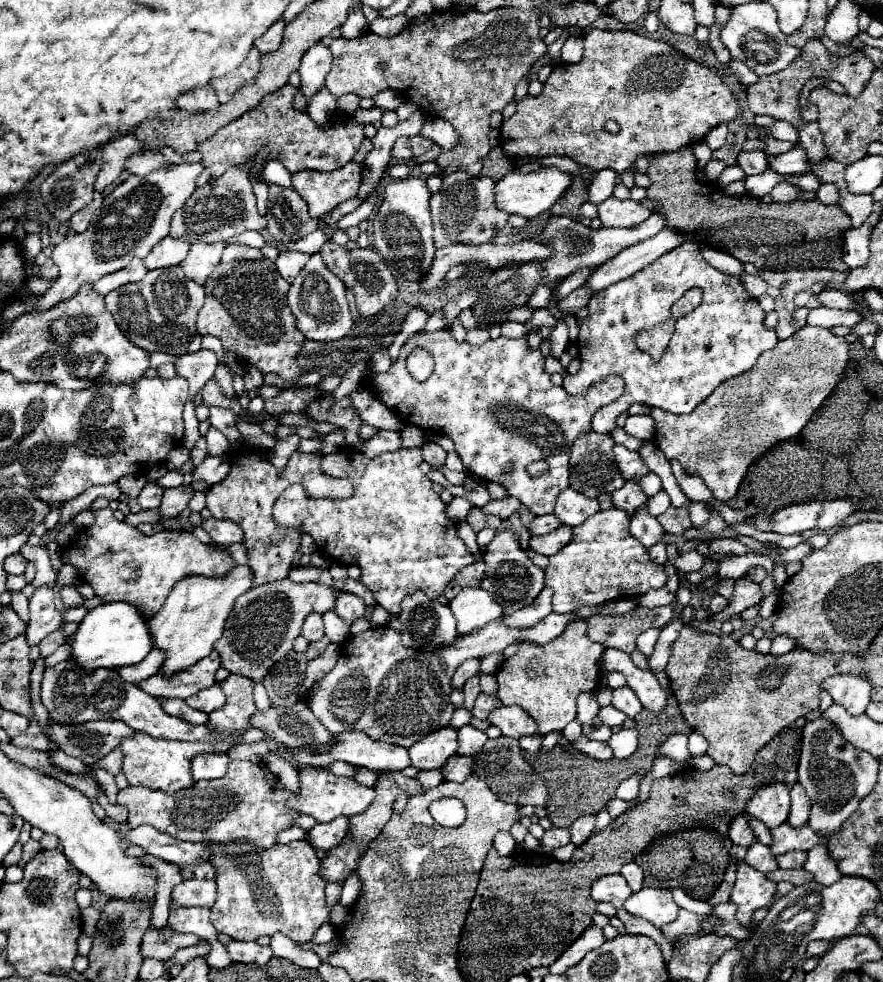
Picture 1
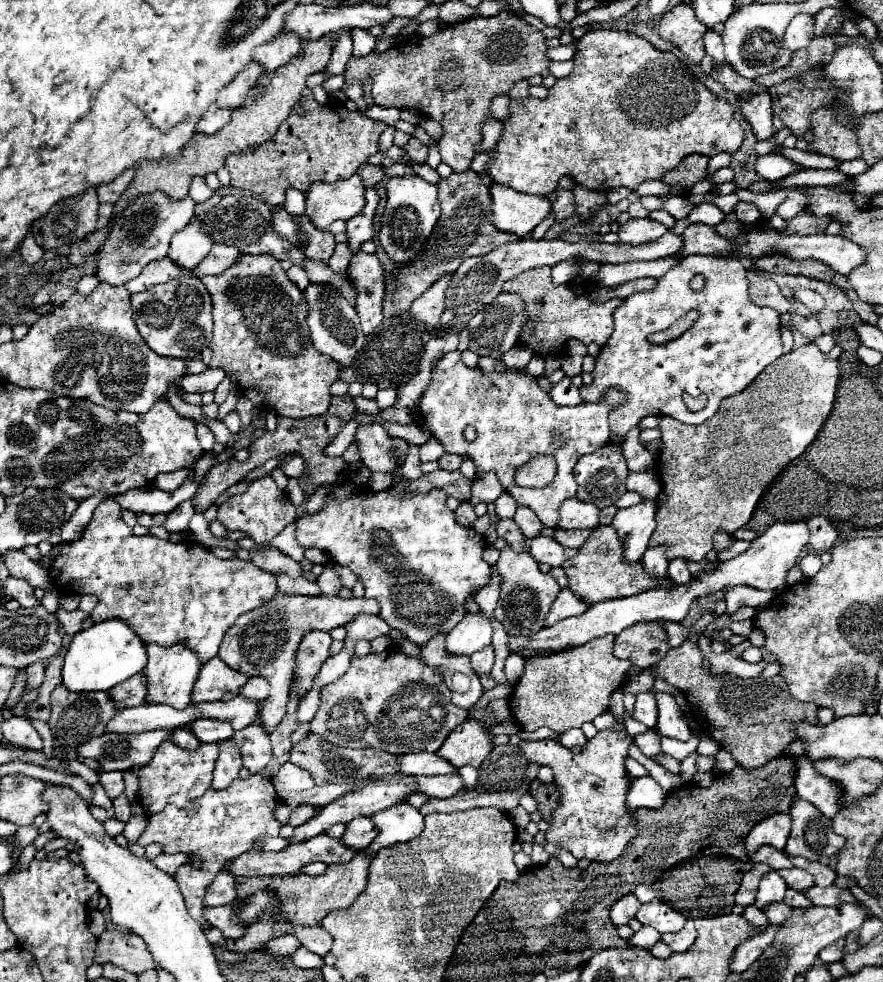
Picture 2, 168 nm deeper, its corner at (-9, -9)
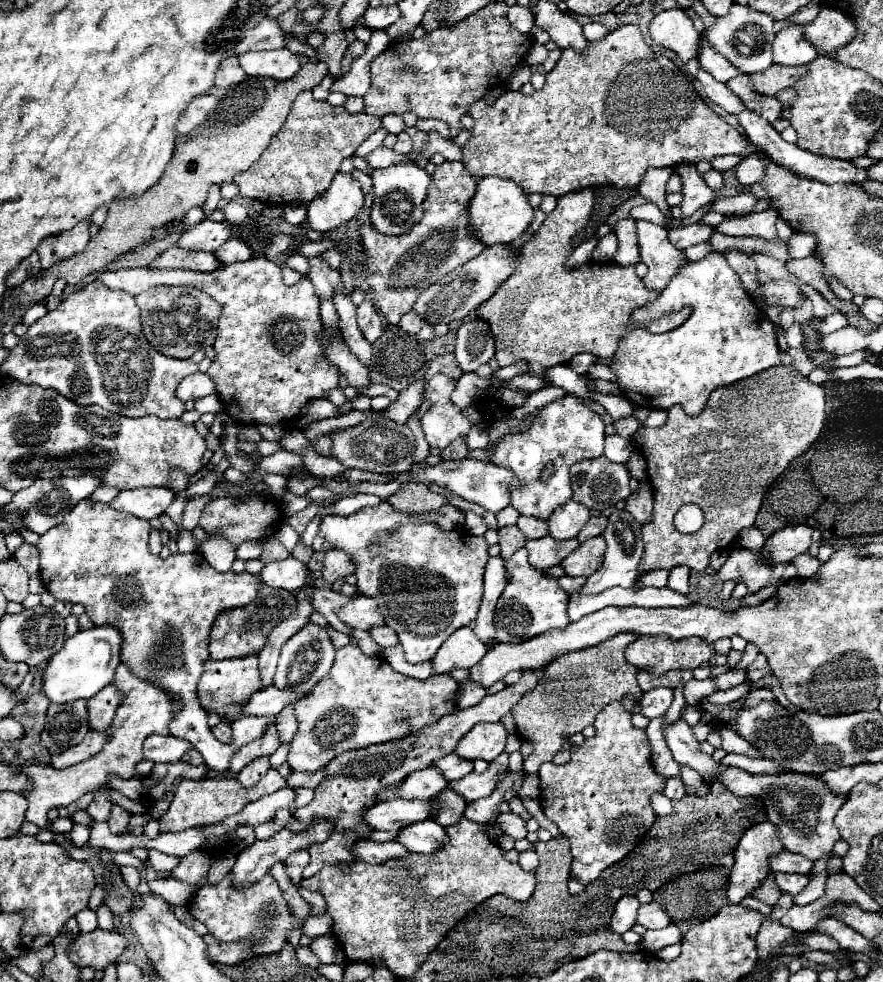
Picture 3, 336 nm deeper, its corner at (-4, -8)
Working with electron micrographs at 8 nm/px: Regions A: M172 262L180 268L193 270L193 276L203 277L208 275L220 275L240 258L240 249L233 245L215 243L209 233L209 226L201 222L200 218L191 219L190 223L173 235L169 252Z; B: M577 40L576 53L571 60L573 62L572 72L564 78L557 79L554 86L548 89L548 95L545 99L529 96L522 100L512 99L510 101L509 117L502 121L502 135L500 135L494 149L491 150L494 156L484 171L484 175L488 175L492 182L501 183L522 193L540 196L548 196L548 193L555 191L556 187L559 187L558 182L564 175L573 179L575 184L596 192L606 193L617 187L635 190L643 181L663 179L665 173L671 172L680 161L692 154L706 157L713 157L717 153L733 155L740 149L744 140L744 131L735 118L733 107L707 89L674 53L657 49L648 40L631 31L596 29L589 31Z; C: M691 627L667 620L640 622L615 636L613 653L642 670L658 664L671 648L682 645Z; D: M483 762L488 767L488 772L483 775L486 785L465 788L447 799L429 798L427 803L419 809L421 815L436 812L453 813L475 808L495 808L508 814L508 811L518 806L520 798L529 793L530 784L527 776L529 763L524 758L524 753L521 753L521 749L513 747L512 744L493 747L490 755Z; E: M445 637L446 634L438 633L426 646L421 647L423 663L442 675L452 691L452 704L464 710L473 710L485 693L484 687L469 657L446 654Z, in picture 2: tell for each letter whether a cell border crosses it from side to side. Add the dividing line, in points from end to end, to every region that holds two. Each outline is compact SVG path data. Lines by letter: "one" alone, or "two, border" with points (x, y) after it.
A: two, border (215, 243), (204, 257), (192, 269)
B: one
C: two, border (658, 621), (664, 629), (666, 640), (671, 647)
D: one
E: one

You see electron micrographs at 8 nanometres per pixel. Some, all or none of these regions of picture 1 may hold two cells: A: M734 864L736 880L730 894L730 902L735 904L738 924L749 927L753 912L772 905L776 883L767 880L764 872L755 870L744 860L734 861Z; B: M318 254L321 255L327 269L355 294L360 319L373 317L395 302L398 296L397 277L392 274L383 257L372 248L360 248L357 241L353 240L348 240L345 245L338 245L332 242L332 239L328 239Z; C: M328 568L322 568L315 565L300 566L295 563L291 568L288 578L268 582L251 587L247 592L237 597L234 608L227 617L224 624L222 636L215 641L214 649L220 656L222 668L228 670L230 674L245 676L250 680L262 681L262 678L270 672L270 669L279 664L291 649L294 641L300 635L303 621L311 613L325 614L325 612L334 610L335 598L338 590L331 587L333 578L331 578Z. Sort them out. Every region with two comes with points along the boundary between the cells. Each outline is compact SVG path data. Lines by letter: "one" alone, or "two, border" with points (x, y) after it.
A: one
B: one
C: two, border (288, 578), (296, 582), (318, 582), (330, 586)

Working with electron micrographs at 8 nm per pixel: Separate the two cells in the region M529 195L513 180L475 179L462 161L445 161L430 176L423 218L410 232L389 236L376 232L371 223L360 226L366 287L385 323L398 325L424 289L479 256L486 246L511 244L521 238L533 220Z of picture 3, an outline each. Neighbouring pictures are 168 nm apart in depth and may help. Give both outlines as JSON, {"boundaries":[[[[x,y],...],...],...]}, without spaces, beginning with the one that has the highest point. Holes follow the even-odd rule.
{"boundaries":[[[[445,161],[430,176],[423,218],[410,232],[389,236],[376,232],[371,223],[360,226],[366,287],[385,323],[398,325],[402,316],[413,310],[424,289],[485,250],[470,225],[469,204],[477,184],[478,179],[469,174],[462,161]]],[[[496,177],[478,179],[477,191],[469,204],[470,225],[477,236],[479,236],[479,239],[481,239],[481,242],[485,244],[485,247],[511,244],[513,240],[521,238],[521,235],[530,229],[534,206],[531,206],[531,203],[529,203],[529,195],[527,191],[523,191],[523,188],[513,182],[513,180]]]]}

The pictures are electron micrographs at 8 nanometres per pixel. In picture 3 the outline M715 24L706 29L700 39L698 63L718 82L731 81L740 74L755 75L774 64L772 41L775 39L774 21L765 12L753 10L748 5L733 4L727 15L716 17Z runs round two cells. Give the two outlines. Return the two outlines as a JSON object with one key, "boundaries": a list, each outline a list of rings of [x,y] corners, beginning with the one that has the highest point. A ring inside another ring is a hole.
{"boundaries":[[[[733,4],[727,15],[716,17],[715,24],[706,29],[704,34],[717,50],[717,53],[732,64],[740,74],[755,75],[767,70],[774,64],[772,41],[775,39],[774,21],[765,12],[753,10],[748,5]]],[[[705,35],[700,39],[698,49],[698,63],[705,72],[709,72],[718,82],[731,81],[734,76],[740,75],[736,68],[726,60],[723,55],[717,53],[714,46],[710,44]]]]}

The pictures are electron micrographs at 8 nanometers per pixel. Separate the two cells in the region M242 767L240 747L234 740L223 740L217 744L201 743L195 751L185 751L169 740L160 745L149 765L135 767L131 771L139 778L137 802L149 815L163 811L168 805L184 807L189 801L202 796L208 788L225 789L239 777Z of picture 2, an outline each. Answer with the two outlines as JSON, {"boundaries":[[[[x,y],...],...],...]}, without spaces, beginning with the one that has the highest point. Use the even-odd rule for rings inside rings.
{"boundaries":[[[[164,741],[156,750],[149,765],[135,767],[131,771],[139,778],[137,802],[145,814],[156,814],[166,806],[184,807],[189,801],[199,798],[211,788],[213,771],[219,753],[219,744],[201,743],[195,751],[185,751],[172,741]]],[[[234,740],[219,742],[219,753],[213,771],[211,788],[225,789],[230,782],[237,779],[238,772],[243,767],[243,759],[240,747]]]]}

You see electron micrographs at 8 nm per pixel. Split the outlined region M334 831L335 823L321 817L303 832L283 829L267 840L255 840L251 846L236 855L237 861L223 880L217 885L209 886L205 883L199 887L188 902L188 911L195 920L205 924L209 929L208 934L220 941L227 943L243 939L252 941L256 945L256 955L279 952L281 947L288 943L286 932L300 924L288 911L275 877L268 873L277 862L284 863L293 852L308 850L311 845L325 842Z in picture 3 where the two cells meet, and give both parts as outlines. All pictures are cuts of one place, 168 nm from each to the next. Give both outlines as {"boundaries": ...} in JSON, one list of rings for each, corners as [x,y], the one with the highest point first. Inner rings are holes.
{"boundaries":[[[[319,818],[314,823],[303,830],[303,832],[293,832],[293,830],[283,829],[267,840],[255,840],[251,846],[247,847],[240,854],[236,855],[236,860],[229,875],[232,878],[232,885],[235,889],[245,889],[255,884],[255,881],[268,875],[271,867],[277,862],[284,863],[287,857],[299,850],[308,850],[311,845],[319,844],[328,840],[331,833],[335,831],[335,823],[327,818]]],[[[228,874],[217,885],[199,887],[187,908],[191,916],[205,924],[209,933],[227,943],[249,940],[256,945],[256,955],[279,952],[288,943],[286,932],[300,924],[288,911],[280,886],[274,876],[265,875],[245,889],[235,889]]]]}

